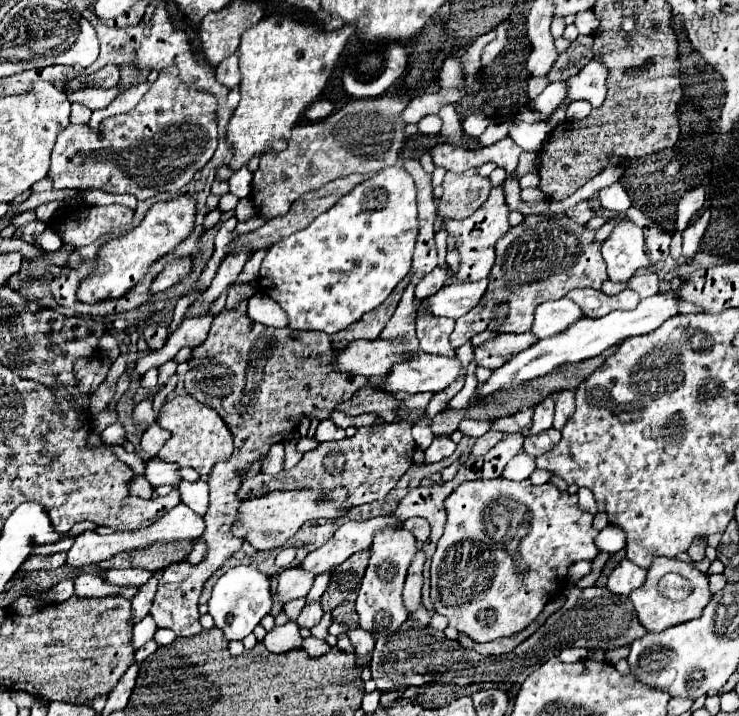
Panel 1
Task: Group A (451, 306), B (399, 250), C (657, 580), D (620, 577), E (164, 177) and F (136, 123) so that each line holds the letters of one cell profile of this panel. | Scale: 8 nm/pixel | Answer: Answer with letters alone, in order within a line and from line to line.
A
B
C
D
E F

